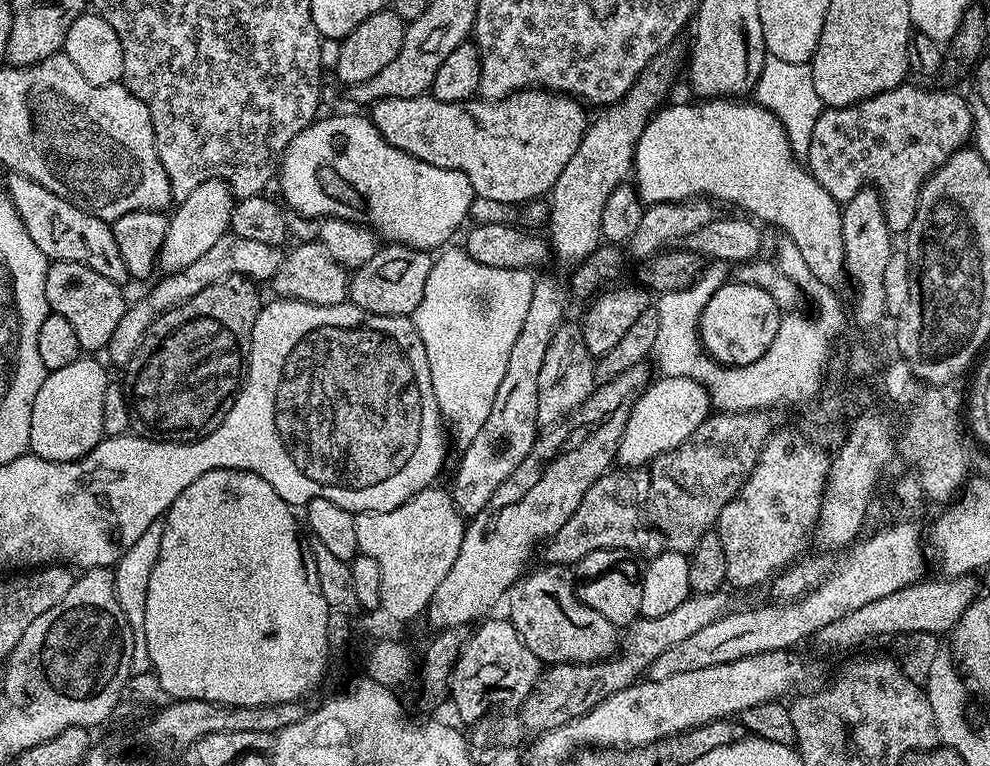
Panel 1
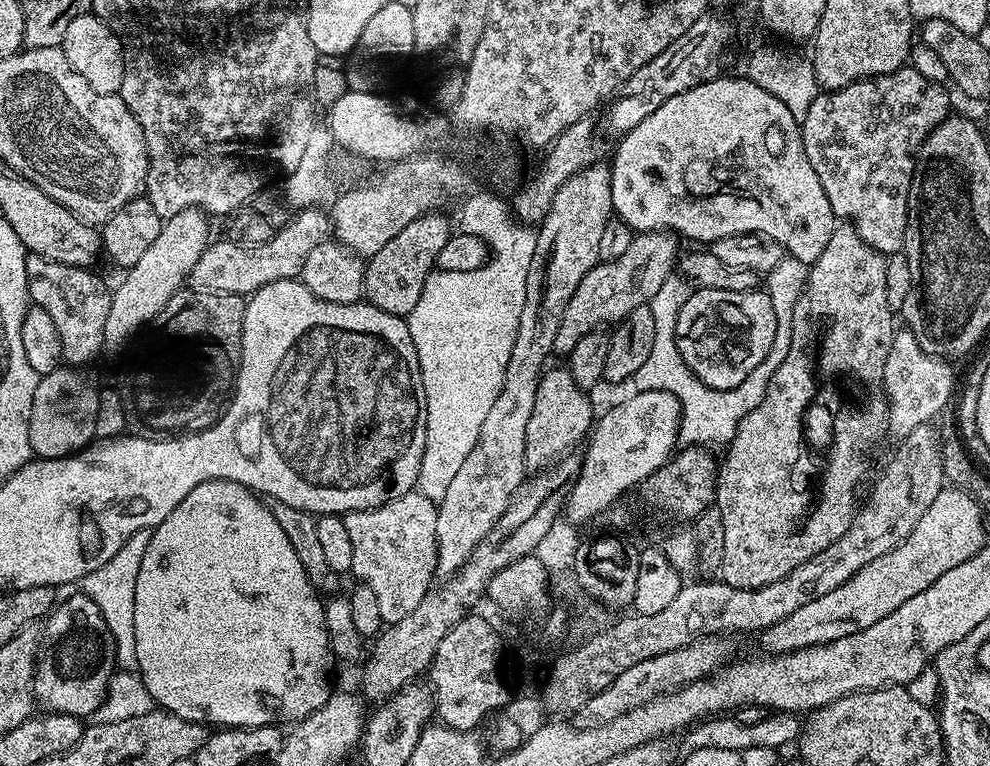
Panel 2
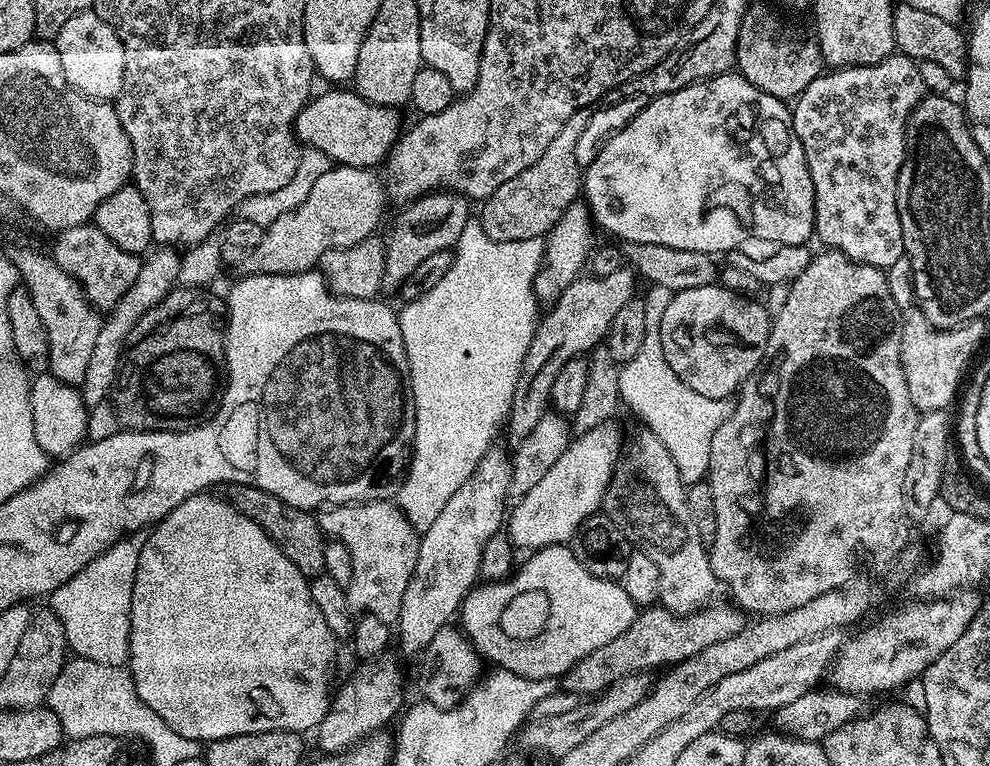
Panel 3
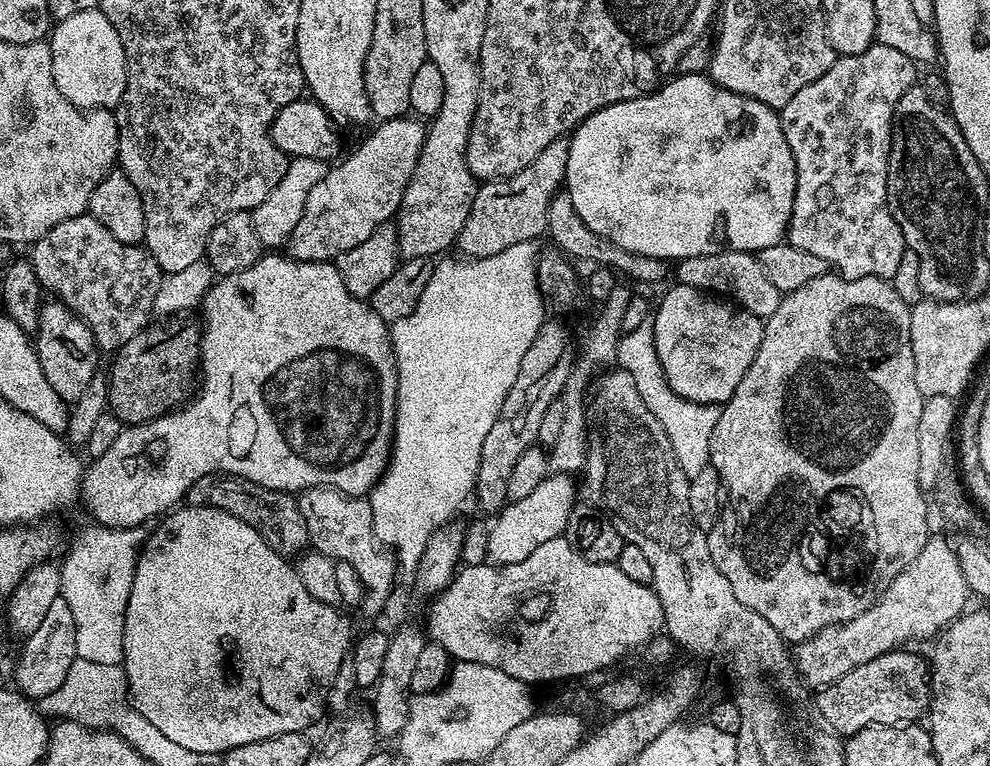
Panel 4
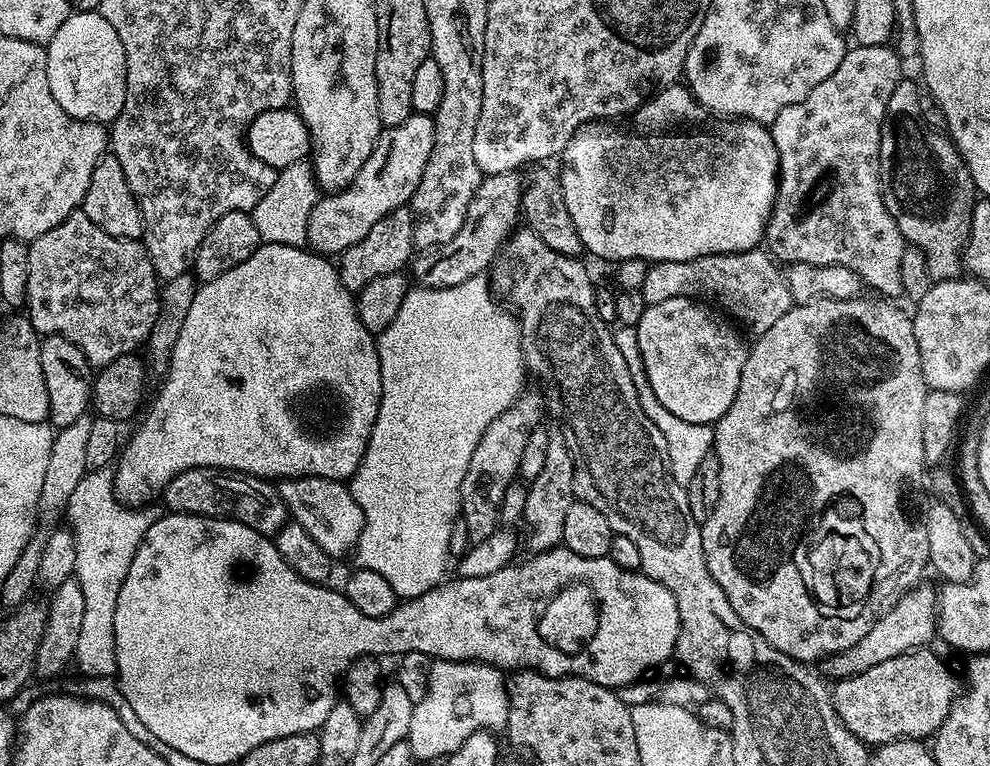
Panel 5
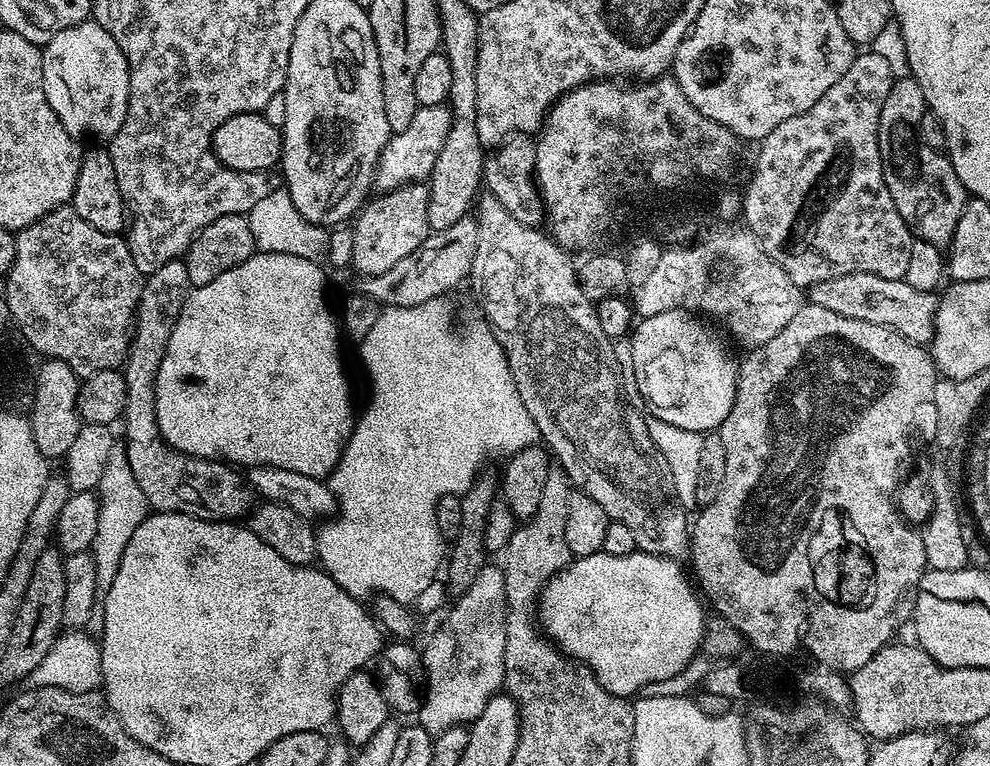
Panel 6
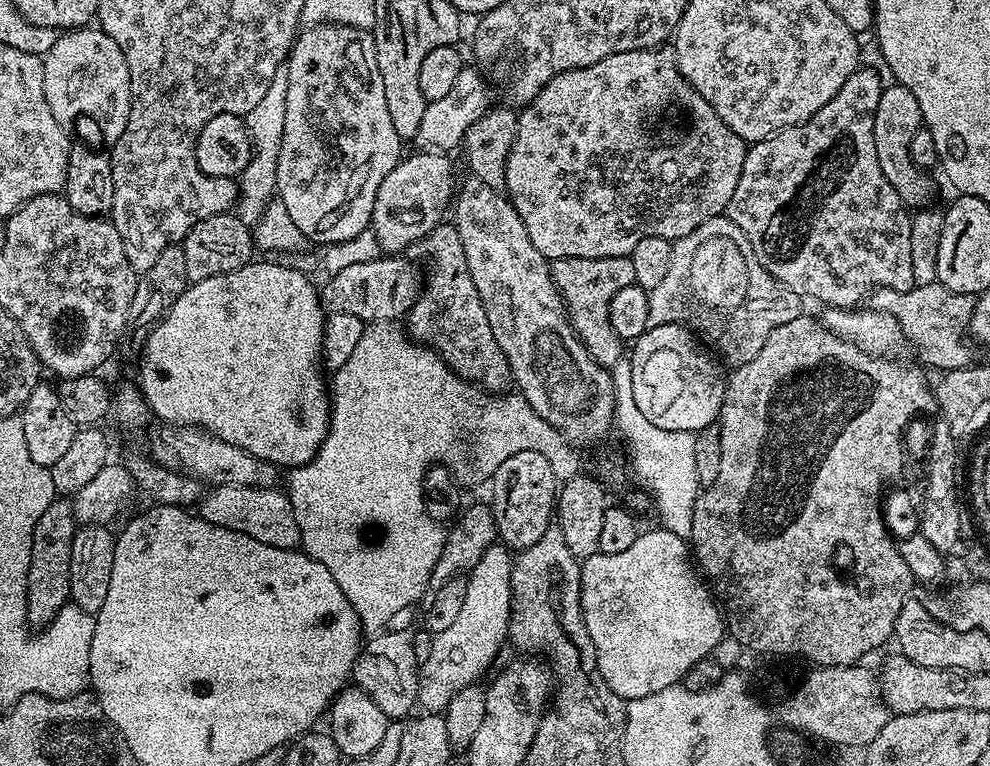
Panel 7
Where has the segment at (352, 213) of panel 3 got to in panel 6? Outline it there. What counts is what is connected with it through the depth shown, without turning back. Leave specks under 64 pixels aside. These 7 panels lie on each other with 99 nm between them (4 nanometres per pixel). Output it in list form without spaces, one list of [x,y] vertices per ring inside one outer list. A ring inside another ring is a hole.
[[[447,103],[438,106],[417,107],[414,119],[406,130],[397,132],[386,142],[386,146],[380,155],[380,161],[376,167],[374,184],[380,192],[389,192],[395,188],[401,188],[403,184],[415,184],[429,179],[434,170],[434,162],[438,162],[438,154],[442,154],[442,145],[446,143],[446,134],[450,134],[452,125],[452,110]]]

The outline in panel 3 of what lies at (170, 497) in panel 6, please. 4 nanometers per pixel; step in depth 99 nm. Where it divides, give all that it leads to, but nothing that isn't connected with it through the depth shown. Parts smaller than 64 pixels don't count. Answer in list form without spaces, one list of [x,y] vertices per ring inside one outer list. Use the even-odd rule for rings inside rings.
[[[229,484],[223,489],[222,496],[238,511],[246,514],[246,518],[258,522],[258,526],[266,530],[268,537],[280,547],[286,558],[290,558],[290,562],[294,562],[294,566],[298,566],[303,576],[311,578],[323,573],[326,537],[319,519],[309,509],[290,506],[274,498],[274,494],[266,494],[266,490],[258,490],[258,486],[249,484]]]

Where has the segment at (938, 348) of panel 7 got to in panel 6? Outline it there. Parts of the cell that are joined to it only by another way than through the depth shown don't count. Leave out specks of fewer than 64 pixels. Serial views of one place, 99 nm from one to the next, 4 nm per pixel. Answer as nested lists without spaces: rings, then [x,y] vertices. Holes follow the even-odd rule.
[[[869,272],[842,274],[812,285],[806,296],[811,303],[834,310],[834,314],[892,328],[921,346],[931,343],[939,297],[933,292],[917,290],[904,280],[878,278],[878,274]]]

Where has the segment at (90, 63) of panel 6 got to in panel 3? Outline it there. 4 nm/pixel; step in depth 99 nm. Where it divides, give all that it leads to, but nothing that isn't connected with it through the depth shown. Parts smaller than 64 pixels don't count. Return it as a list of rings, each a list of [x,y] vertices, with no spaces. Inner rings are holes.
[[[95,10],[74,14],[74,18],[62,26],[54,43],[58,58],[62,58],[62,74],[66,74],[66,82],[70,82],[74,90],[91,100],[115,101],[122,90],[126,54],[118,34],[114,34],[111,26]]]

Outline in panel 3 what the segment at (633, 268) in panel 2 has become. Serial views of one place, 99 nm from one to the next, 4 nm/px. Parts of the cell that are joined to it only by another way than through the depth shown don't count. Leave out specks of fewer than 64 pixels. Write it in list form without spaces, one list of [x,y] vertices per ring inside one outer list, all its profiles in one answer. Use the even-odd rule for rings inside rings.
[[[623,266],[606,277],[591,274],[581,275],[580,279],[570,282],[566,290],[556,299],[545,318],[537,323],[536,333],[530,342],[530,350],[526,350],[524,365],[520,371],[520,381],[514,390],[512,409],[508,411],[506,432],[512,442],[519,442],[538,426],[538,418],[549,411],[548,395],[554,386],[554,378],[566,362],[591,353],[607,337],[614,318],[618,318],[618,310],[626,306],[636,295],[638,277],[631,267]]]

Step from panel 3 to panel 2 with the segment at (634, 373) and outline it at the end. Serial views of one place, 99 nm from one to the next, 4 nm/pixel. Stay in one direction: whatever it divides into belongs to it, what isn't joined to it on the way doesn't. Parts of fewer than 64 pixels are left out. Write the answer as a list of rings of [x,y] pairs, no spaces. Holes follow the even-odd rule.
[[[673,274],[669,280],[662,282],[658,294],[652,299],[652,313],[654,314],[654,346],[646,358],[644,365],[638,370],[634,378],[634,388],[637,392],[642,391],[669,391],[681,404],[681,420],[678,440],[684,446],[713,446],[712,444],[727,445],[734,438],[742,418],[766,398],[766,390],[770,386],[772,376],[782,366],[786,354],[791,348],[792,319],[795,314],[795,306],[804,295],[803,285],[784,286],[771,289],[772,305],[776,314],[776,337],[774,346],[762,358],[758,366],[738,386],[730,390],[714,390],[706,386],[693,374],[682,362],[682,354],[678,354],[678,342],[676,341],[676,323],[678,312],[686,302],[686,298],[694,291],[693,285],[689,284],[683,276]]]

